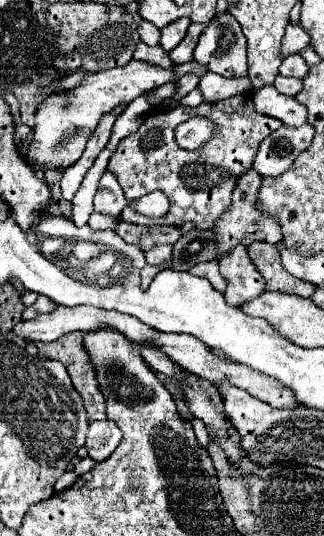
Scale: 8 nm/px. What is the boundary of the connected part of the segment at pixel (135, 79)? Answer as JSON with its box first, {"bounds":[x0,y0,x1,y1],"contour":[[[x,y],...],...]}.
{"bounds":[17,60,177,170],"contour":[[[131,60],[121,68],[89,74],[79,86],[71,88],[67,94],[47,96],[39,104],[39,110],[35,114],[35,124],[31,128],[31,140],[17,142],[17,150],[23,156],[23,160],[33,168],[39,168],[39,170],[69,168],[81,158],[85,144],[91,132],[97,128],[103,114],[109,114],[119,104],[129,104],[143,92],[149,92],[169,82],[177,82],[173,68],[165,70],[155,64],[147,64],[139,60]]]}

